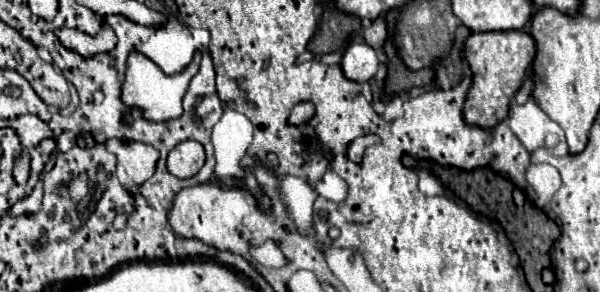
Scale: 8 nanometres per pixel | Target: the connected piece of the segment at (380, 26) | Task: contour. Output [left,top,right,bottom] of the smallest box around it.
[364,18,386,50]

